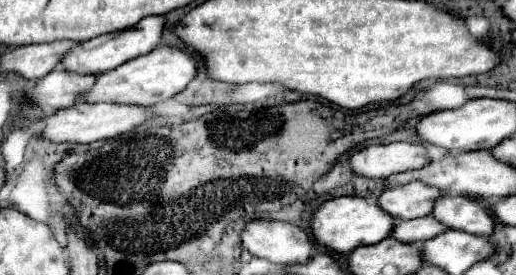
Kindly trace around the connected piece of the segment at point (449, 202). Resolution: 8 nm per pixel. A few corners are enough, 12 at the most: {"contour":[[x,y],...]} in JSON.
{"contour":[[445,195],[431,215],[449,229],[491,235],[495,219],[471,197]]}

